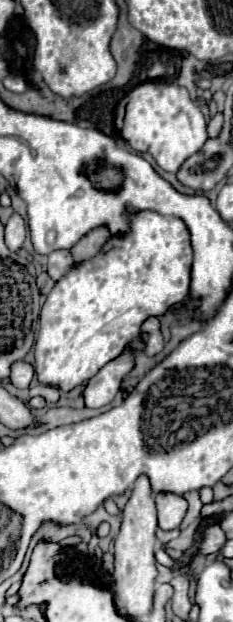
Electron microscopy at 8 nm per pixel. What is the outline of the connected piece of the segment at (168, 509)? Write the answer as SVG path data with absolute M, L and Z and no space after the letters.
M157 493L157 519L161 529L175 529L183 521L187 513L187 501L181 495L171 493Z

